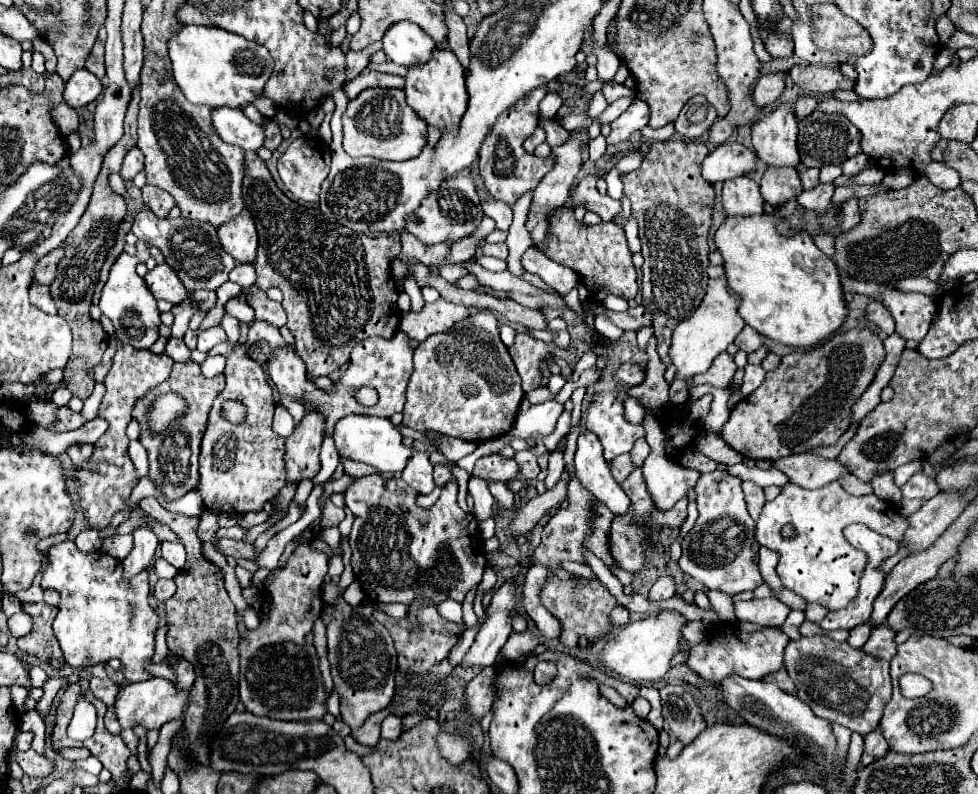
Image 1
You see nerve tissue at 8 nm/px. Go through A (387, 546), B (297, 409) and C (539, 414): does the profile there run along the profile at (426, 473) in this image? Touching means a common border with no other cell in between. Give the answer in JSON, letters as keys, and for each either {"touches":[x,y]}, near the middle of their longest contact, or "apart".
{"A":{"touches":[410,485]},"B":"apart","C":"apart"}

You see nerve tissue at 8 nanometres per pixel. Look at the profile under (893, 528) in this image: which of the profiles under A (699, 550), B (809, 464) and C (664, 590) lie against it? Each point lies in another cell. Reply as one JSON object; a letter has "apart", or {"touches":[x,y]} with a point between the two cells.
{"A":{"touches":[755,529]},"B":{"touches":[813,488]},"C":"apart"}

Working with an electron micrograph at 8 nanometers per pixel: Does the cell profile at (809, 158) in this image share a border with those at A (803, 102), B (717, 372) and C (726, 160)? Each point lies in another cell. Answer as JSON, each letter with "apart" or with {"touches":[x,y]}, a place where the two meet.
{"A":{"touches":[807,114]},"B":"apart","C":"apart"}

